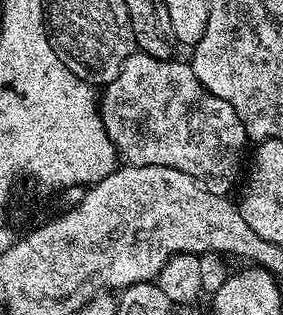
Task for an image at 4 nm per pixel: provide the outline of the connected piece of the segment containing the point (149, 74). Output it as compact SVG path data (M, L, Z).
M134 50L131 55L126 58L123 63L122 70L118 72L115 78L111 81L108 88L101 91L98 107L100 110L100 117L103 120L103 128L107 132L107 136L117 148L117 153L127 162L134 165L158 165L168 166L170 169L181 170L182 173L188 174L190 177L198 181L202 187L210 194L218 194L219 196L228 196L234 184L239 183L243 168L244 150L248 146L248 139L245 134L245 127L242 126L241 119L235 113L234 108L228 102L218 98L217 95L210 94L208 90L194 76L191 63L187 61L178 62L179 59L173 58L171 60L154 58L153 55L148 55L145 52Z

